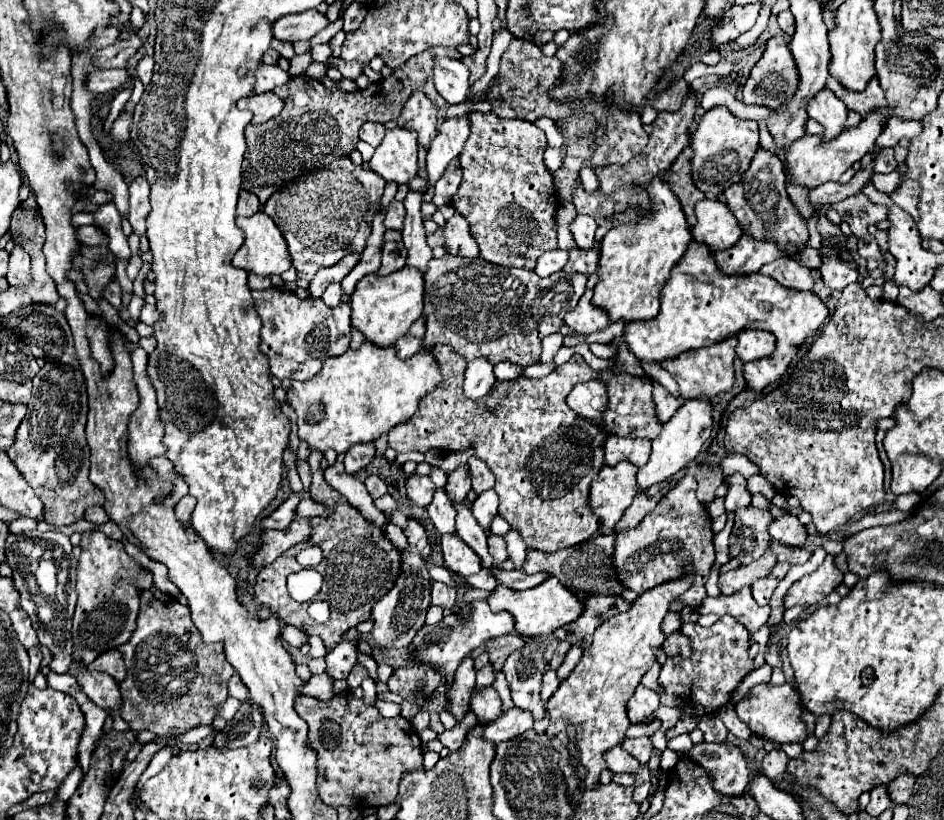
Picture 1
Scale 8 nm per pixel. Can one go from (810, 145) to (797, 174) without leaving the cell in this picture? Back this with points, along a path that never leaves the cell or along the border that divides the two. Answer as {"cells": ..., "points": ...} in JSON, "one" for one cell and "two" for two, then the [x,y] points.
{"cells":"one","points":[[801,160]]}

